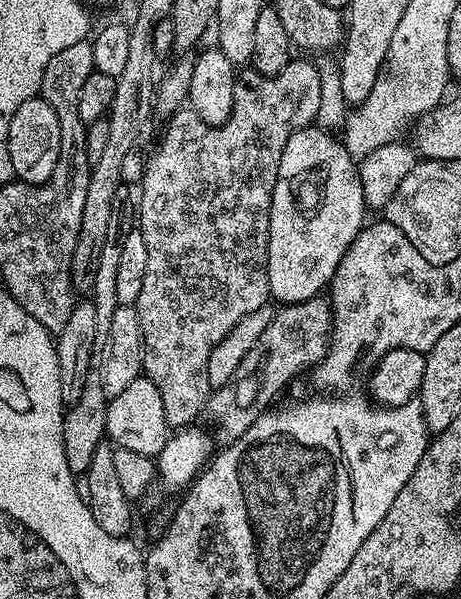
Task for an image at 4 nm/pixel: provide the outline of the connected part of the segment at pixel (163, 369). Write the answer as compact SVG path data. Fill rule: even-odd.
M293 58L285 66L285 70L281 70L275 76L266 76L260 72L256 72L254 68L247 66L236 75L235 85L233 86L233 114L229 114L229 118L221 126L209 126L205 122L201 122L201 118L197 118L197 114L191 111L190 107L184 106L178 112L166 117L163 128L163 137L159 140L159 145L155 148L152 156L148 155L145 160L143 170L143 179L141 181L141 189L143 193L139 196L139 224L137 230L141 234L141 238L145 238L145 250L149 250L148 262L145 265L145 283L141 286L141 298L137 298L137 302L133 307L137 310L139 321L141 322L141 330L143 331L143 370L148 380L153 382L153 386L157 386L157 390L161 390L161 403L165 406L165 422L168 429L182 430L188 426L194 425L198 416L204 415L207 407L207 398L211 395L213 389L209 382L209 374L207 367L209 366L209 354L213 350L213 346L217 346L217 342L221 342L221 338L225 338L225 334L229 334L229 330L233 330L233 326L237 326L237 322L241 322L241 318L245 318L249 314L253 314L253 310L261 310L268 307L271 291L269 290L269 274L267 273L267 231L269 230L269 214L271 213L271 203L273 202L273 186L277 182L277 166L281 166L281 150L285 150L285 142L289 142L292 132L301 130L302 128L312 127L316 123L318 107L321 106L321 78L319 77L320 69L314 64L311 65L307 60L299 60Z

